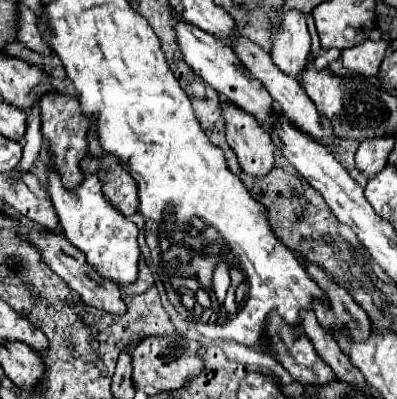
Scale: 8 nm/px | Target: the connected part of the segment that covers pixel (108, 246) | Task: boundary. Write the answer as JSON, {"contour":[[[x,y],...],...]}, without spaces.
{"contour":[[[52,171],[48,175],[50,183],[50,197],[54,209],[58,213],[58,221],[62,227],[64,237],[76,245],[84,255],[88,265],[106,281],[116,285],[132,285],[138,279],[138,261],[140,261],[140,247],[138,247],[138,227],[118,213],[102,195],[102,185],[96,175],[88,175],[78,189],[68,191],[60,183],[60,177]]]}

